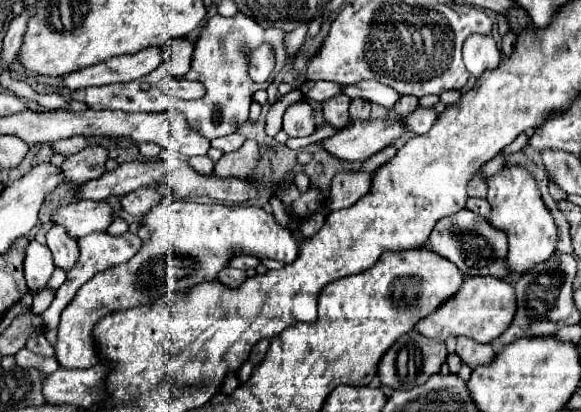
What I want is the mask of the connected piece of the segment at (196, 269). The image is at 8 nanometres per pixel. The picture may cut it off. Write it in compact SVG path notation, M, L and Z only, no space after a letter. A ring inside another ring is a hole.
M161 184L159 190L163 200L143 218L143 224L151 230L151 238L143 242L141 250L129 262L105 270L85 282L73 302L63 310L57 332L59 342L55 346L57 362L63 368L89 368L101 362L93 326L105 314L153 304L171 290L181 294L201 282L213 282L235 256L235 250L285 264L293 262L299 254L299 246L291 230L281 228L273 214L265 212L263 208L169 200L173 194L167 190L167 186Z

